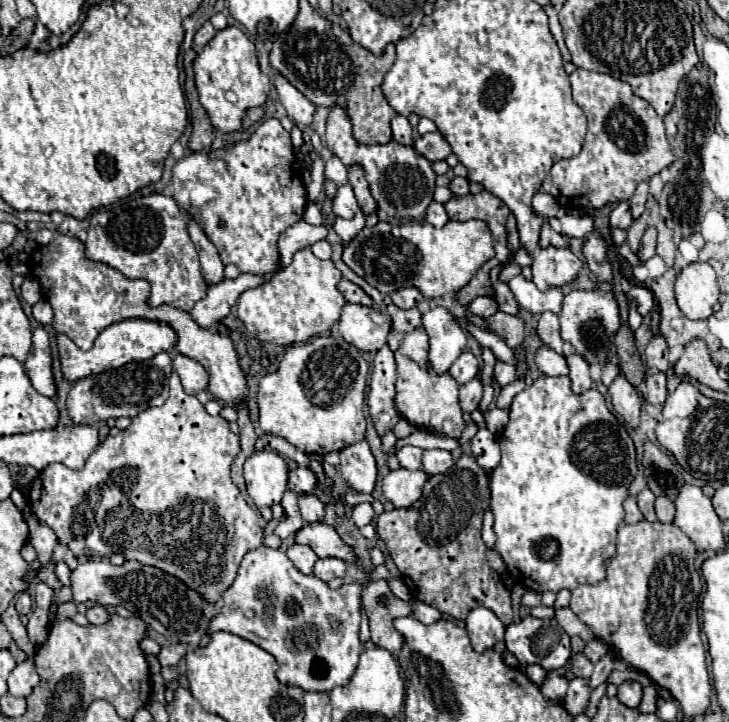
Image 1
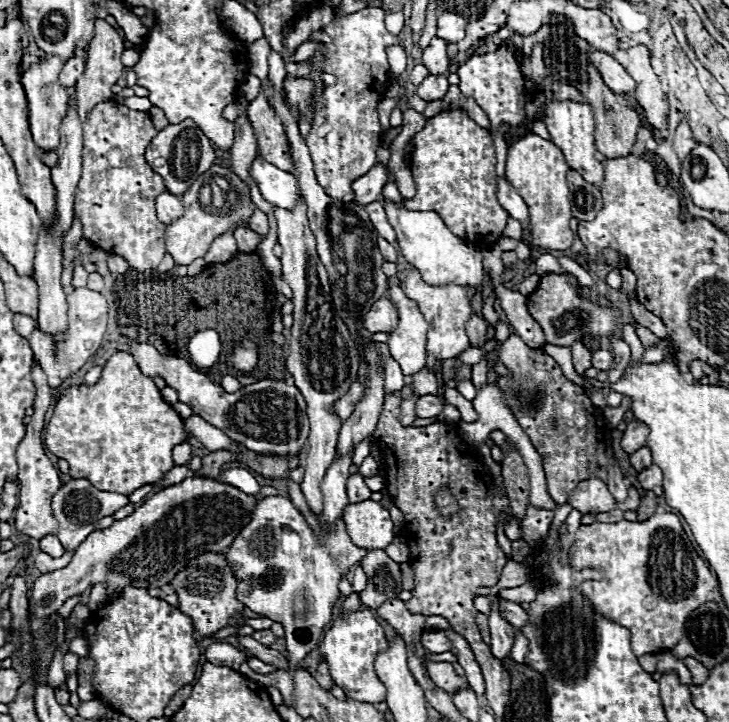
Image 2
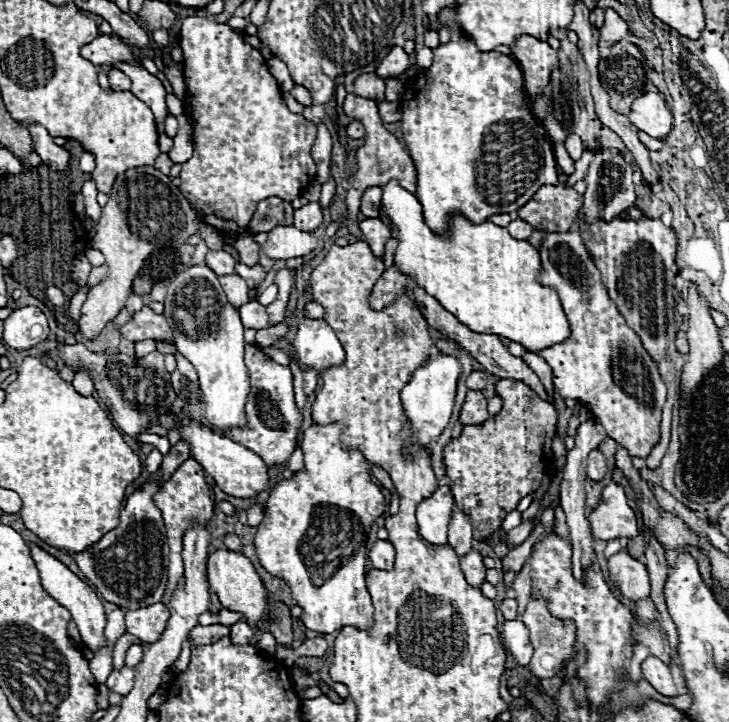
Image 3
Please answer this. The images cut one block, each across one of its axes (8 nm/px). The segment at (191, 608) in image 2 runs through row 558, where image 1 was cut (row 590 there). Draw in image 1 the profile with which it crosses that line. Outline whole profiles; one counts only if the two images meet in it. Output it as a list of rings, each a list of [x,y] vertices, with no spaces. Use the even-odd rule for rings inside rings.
[[[172,372],[170,378],[170,398],[164,402],[164,406],[160,408],[148,408],[142,414],[138,414],[132,424],[126,430],[120,430],[120,434],[116,436],[108,436],[88,458],[86,466],[82,470],[70,470],[62,464],[50,464],[44,472],[40,472],[40,476],[26,488],[26,496],[32,504],[34,514],[38,516],[38,520],[46,526],[50,526],[58,540],[68,544],[70,550],[74,552],[76,558],[104,558],[110,556],[112,552],[122,554],[126,560],[136,560],[140,564],[148,564],[148,566],[156,566],[172,576],[176,576],[178,580],[182,580],[188,588],[196,590],[206,602],[210,604],[218,604],[222,594],[232,586],[238,566],[242,562],[242,558],[246,556],[246,552],[256,550],[258,546],[262,546],[262,528],[258,524],[258,514],[256,510],[252,510],[244,498],[244,494],[238,490],[238,486],[232,482],[230,478],[230,464],[234,462],[236,454],[240,452],[240,442],[238,436],[234,432],[230,432],[228,422],[222,416],[210,416],[204,406],[196,400],[196,396],[190,396],[182,390],[180,378],[176,372]]]

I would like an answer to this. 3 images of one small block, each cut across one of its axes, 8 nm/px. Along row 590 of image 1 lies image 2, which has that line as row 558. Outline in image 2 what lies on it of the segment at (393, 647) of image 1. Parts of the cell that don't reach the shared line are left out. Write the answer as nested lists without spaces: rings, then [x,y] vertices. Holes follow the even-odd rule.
[[[368,550],[360,566],[368,576],[366,588],[360,592],[360,602],[368,608],[378,608],[390,598],[398,598],[402,592],[402,570],[384,550]]]

